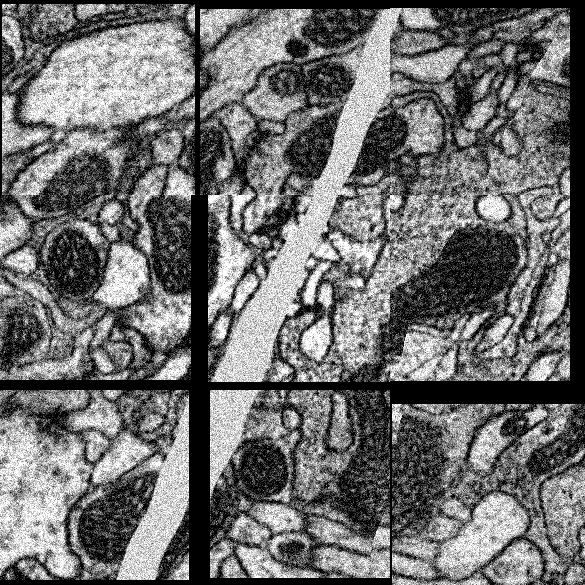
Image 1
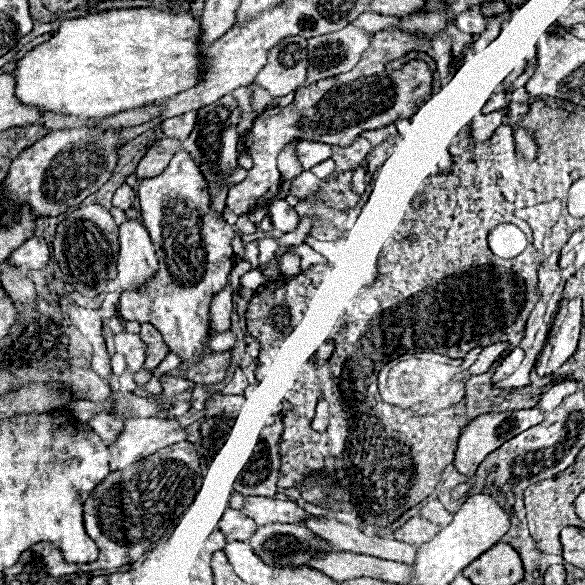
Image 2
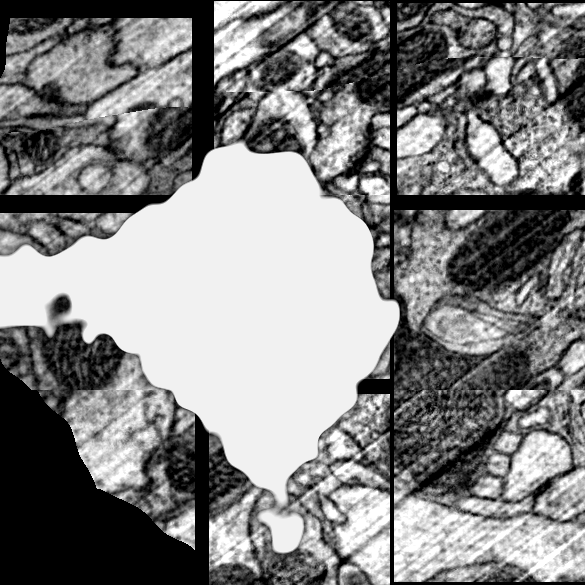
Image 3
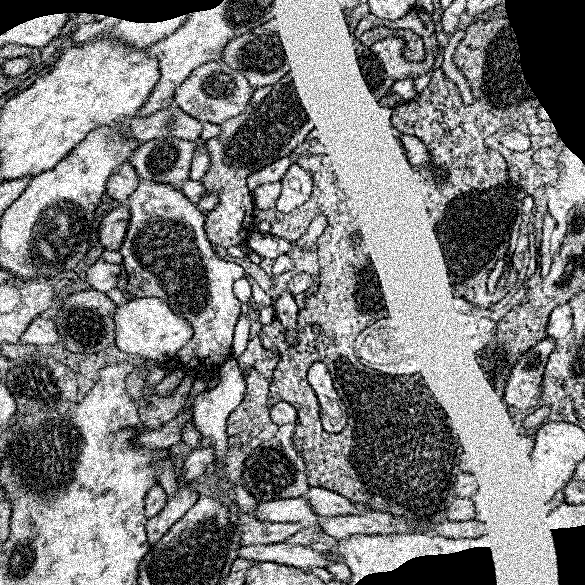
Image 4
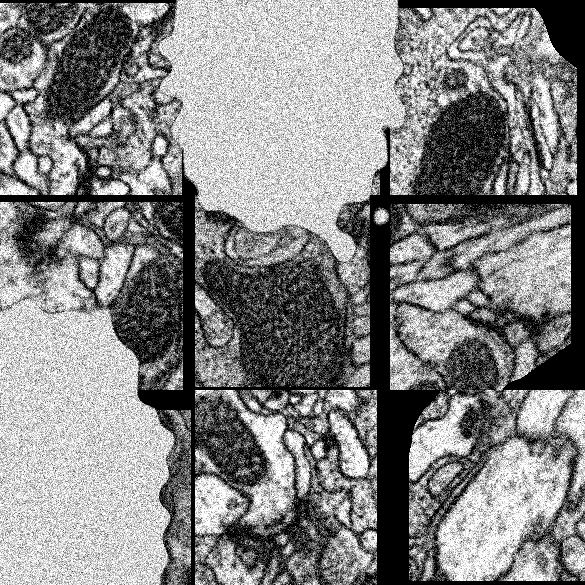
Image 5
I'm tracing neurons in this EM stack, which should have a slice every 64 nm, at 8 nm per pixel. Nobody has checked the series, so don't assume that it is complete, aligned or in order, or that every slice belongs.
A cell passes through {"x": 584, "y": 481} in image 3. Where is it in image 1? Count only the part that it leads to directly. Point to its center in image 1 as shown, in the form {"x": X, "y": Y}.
{"x": 520, "y": 564}

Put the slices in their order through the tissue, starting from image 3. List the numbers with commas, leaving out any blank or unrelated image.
3, 4, 5, 1, 2

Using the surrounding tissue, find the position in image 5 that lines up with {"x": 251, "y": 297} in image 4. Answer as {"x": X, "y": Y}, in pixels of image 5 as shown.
{"x": 302, "y": 442}

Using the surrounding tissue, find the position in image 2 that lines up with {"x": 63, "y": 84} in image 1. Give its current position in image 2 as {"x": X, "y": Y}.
{"x": 68, "y": 59}

